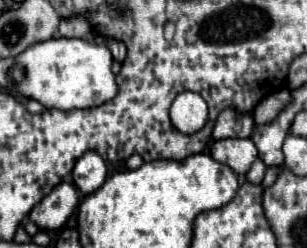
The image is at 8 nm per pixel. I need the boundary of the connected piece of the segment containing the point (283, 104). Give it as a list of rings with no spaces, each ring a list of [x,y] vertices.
[[[279,90],[279,92],[267,94],[267,96],[257,104],[257,108],[253,110],[255,126],[273,122],[273,120],[277,118],[277,114],[283,112],[289,104],[291,104],[291,90]]]

